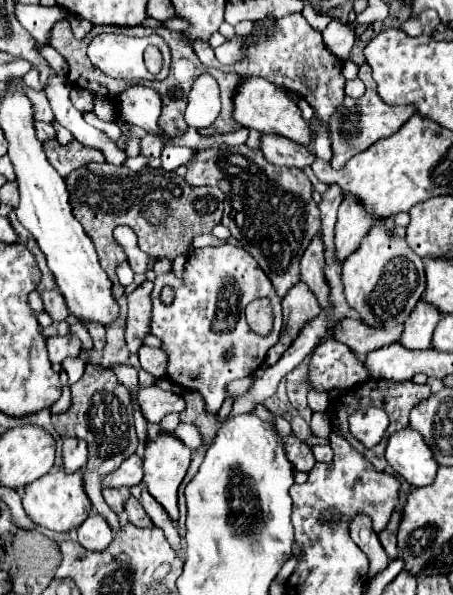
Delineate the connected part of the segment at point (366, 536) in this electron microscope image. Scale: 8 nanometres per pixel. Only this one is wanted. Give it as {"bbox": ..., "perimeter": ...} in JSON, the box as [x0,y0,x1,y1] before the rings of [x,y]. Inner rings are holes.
{"bbox":[350,515,390,579],"perimeter":[[[360,515],[360,517],[352,519],[350,535],[360,545],[360,549],[366,553],[366,557],[370,561],[370,571],[368,571],[370,579],[374,575],[378,575],[380,571],[384,571],[384,567],[388,567],[390,559],[384,553],[384,547],[380,545],[378,535],[372,531],[372,523],[370,523],[370,519],[366,515]]]}

